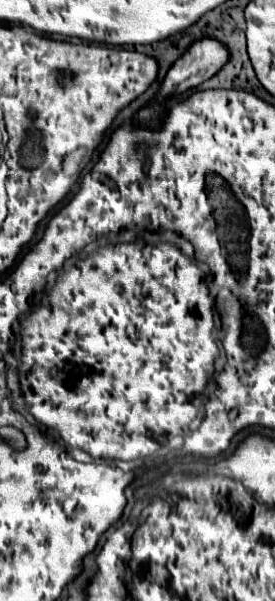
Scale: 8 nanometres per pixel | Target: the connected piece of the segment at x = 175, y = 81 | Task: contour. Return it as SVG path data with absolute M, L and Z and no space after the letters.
M203 37L195 41L169 69L159 91L159 99L201 85L211 79L217 69L223 69L229 63L229 57L229 47L217 39Z

